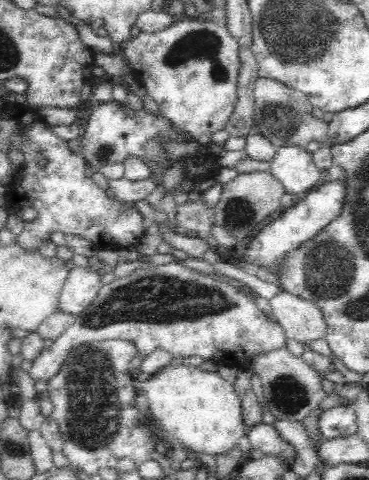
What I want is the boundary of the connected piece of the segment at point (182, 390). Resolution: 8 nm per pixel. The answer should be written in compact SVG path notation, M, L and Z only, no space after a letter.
M168 365L158 374L154 374L146 382L135 381L137 392L143 392L148 400L150 416L153 421L161 426L163 432L168 432L170 436L182 447L192 454L206 454L206 456L229 455L238 448L240 440L246 437L244 434L242 403L235 386L221 378L215 372L208 372L201 368L192 368L180 365Z

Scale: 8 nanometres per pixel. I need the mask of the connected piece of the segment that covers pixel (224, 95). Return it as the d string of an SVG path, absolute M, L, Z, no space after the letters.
M191 18L176 21L160 32L141 32L137 38L126 41L120 52L129 60L136 79L148 96L152 96L162 115L169 118L174 126L189 133L204 148L213 144L212 134L224 130L227 122L233 119L241 62L239 43L225 25Z

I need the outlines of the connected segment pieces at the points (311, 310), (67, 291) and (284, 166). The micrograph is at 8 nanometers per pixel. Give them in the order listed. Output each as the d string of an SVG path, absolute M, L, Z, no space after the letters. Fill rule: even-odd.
M282 291L270 300L270 307L287 339L306 346L316 340L327 340L328 325L316 304Z
M90 265L87 268L76 266L72 269L59 298L58 312L78 318L94 302L101 287L100 278L96 268Z
M286 144L286 146L278 148L269 163L269 171L281 182L285 192L293 194L296 198L312 191L323 181L323 172L315 165L312 154L304 146Z

